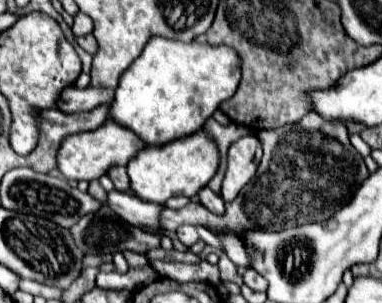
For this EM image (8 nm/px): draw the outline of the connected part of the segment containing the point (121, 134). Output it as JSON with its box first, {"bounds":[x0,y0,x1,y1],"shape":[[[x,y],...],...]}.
{"bounds":[57,119,145,181],"shape":[[[107,119],[107,123],[101,125],[95,131],[69,135],[61,143],[61,149],[59,149],[59,155],[57,155],[57,163],[59,163],[59,171],[67,179],[91,181],[91,179],[99,179],[101,175],[107,175],[107,171],[111,167],[117,167],[117,165],[125,167],[141,149],[145,149],[145,143],[131,129],[115,123],[113,119]]]}

